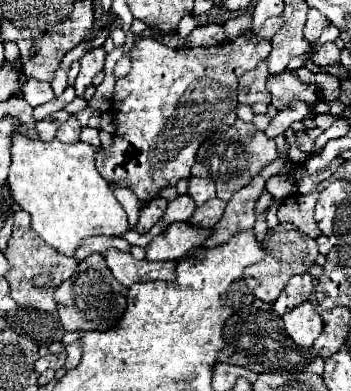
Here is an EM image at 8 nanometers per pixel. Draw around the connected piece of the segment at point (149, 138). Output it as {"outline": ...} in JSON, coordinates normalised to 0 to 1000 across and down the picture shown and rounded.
{"outline":[[[402,97],[402,102],[385,113],[379,133],[373,133],[373,184],[368,184],[356,199],[333,205],[333,215],[328,215],[328,246],[322,246],[322,266],[316,266],[316,292],[333,302],[339,317],[333,317],[333,338],[328,338],[328,348],[322,348],[316,379],[282,379],[276,394],[271,394],[282,445],[288,445],[311,471],[328,471],[328,476],[339,476],[339,481],[368,481],[368,486],[379,486],[385,501],[396,506],[396,527],[402,527],[402,532],[419,527],[436,506],[447,506],[447,496],[453,496],[464,481],[499,476],[516,455],[538,455],[538,450],[544,450],[544,425],[556,419],[561,379],[567,379],[607,338],[641,332],[641,327],[652,327],[652,322],[675,307],[675,266],[681,266],[681,261],[675,261],[675,210],[681,210],[681,199],[687,199],[698,184],[732,174],[738,159],[749,159],[755,143],[766,143],[766,133],[772,133],[772,102],[732,102],[732,107],[726,107],[726,102],[675,97],[670,107],[641,107],[641,113],[595,118],[595,123],[561,123],[561,118],[556,118],[556,123],[499,123],[499,128],[493,128],[493,123],[476,123],[476,118],[453,113],[453,107],[436,102],[436,97]]]}

